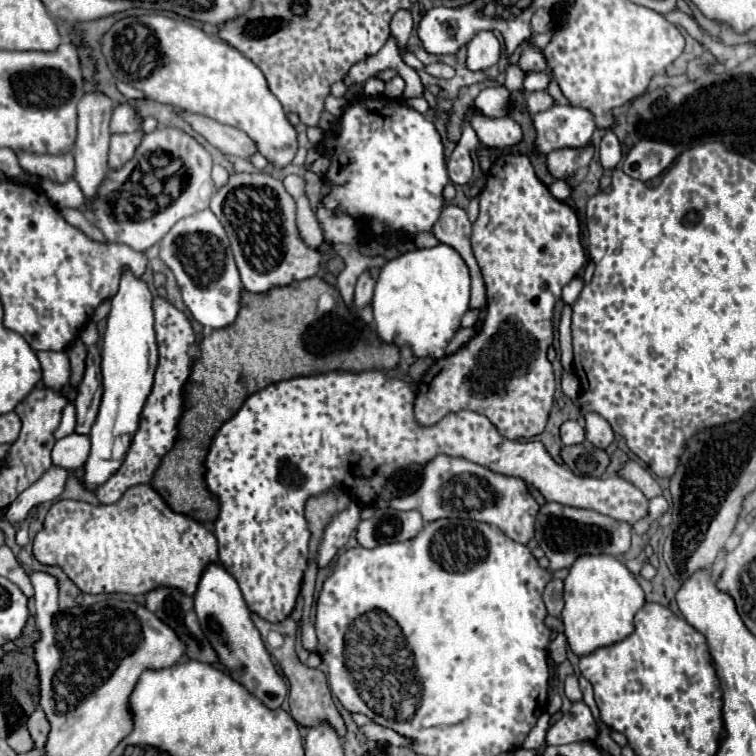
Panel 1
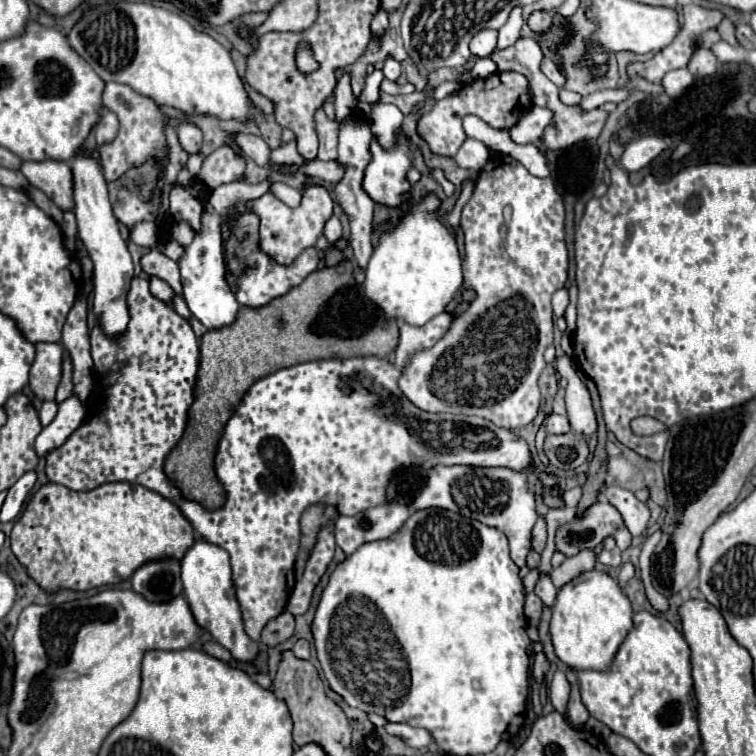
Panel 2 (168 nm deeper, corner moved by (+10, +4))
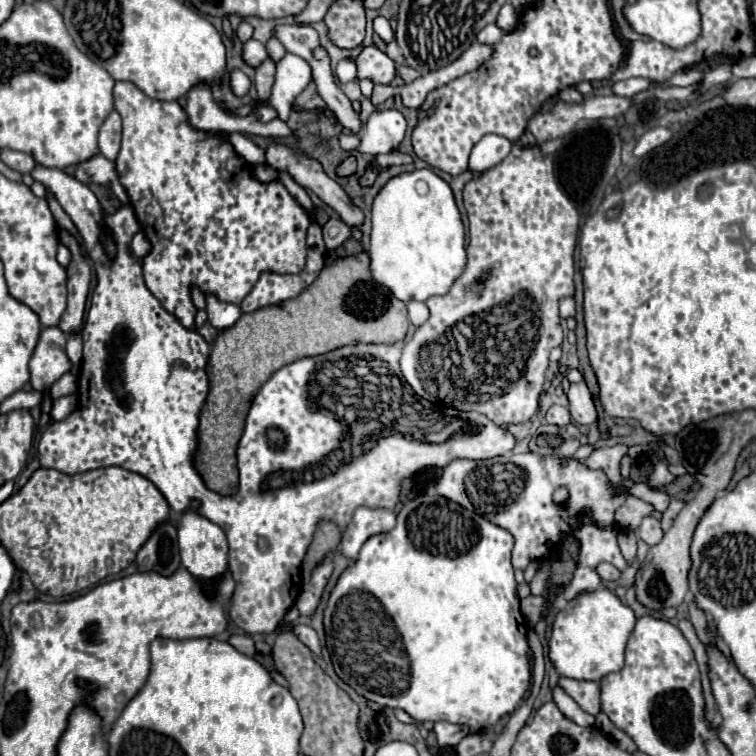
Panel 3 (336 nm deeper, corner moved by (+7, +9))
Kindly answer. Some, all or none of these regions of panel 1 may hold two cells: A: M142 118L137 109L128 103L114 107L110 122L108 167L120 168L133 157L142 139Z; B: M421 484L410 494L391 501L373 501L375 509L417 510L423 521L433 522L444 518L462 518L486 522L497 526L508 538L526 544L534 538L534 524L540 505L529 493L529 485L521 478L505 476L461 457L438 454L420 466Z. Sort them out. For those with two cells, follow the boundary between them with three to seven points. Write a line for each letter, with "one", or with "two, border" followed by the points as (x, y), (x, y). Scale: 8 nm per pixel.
A: two, border (141, 131), (126, 132), (111, 133)
B: one

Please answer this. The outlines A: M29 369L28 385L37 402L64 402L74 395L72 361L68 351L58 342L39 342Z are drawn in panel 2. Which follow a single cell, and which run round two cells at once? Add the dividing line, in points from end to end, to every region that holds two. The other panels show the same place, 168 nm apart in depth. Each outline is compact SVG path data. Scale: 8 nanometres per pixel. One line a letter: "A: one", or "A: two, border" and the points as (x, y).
A: two, border (65, 350), (61, 356), (61, 376), (57, 384), (54, 400)

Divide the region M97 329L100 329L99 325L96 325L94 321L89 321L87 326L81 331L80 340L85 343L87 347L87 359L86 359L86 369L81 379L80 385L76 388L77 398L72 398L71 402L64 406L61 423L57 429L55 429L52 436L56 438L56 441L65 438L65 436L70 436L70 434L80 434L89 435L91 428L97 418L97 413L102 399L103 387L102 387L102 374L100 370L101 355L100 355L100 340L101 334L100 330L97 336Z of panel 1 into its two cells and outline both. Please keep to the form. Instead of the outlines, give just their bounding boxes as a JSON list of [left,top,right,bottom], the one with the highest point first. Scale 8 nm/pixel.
[[71,321,102,435],[52,402,76,441]]

